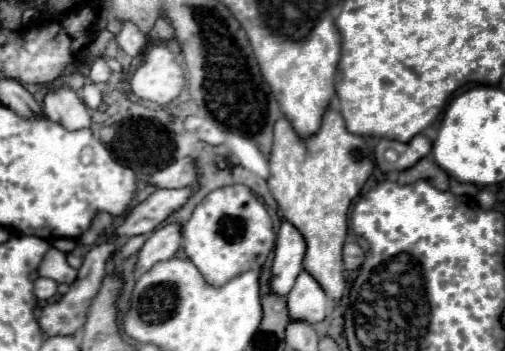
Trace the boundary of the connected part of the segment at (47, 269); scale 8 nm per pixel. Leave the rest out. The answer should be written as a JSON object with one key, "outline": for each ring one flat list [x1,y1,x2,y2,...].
{"outline":[[50,248,46,252,46,256,42,258,42,264,38,266,38,274,52,278,58,284,62,284,62,282,72,284,76,280,76,270,72,266,68,266,66,254,56,248]]}

